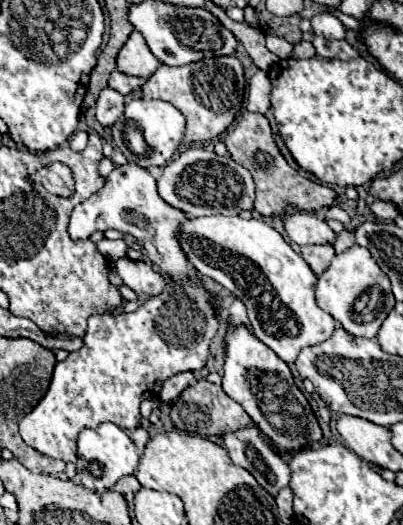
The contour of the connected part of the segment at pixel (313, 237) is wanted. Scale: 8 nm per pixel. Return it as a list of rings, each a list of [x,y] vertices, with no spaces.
[[[288,205],[284,211],[284,229],[288,237],[298,245],[332,245],[336,241],[336,233],[326,225],[326,221],[310,213],[302,213],[292,205]]]

